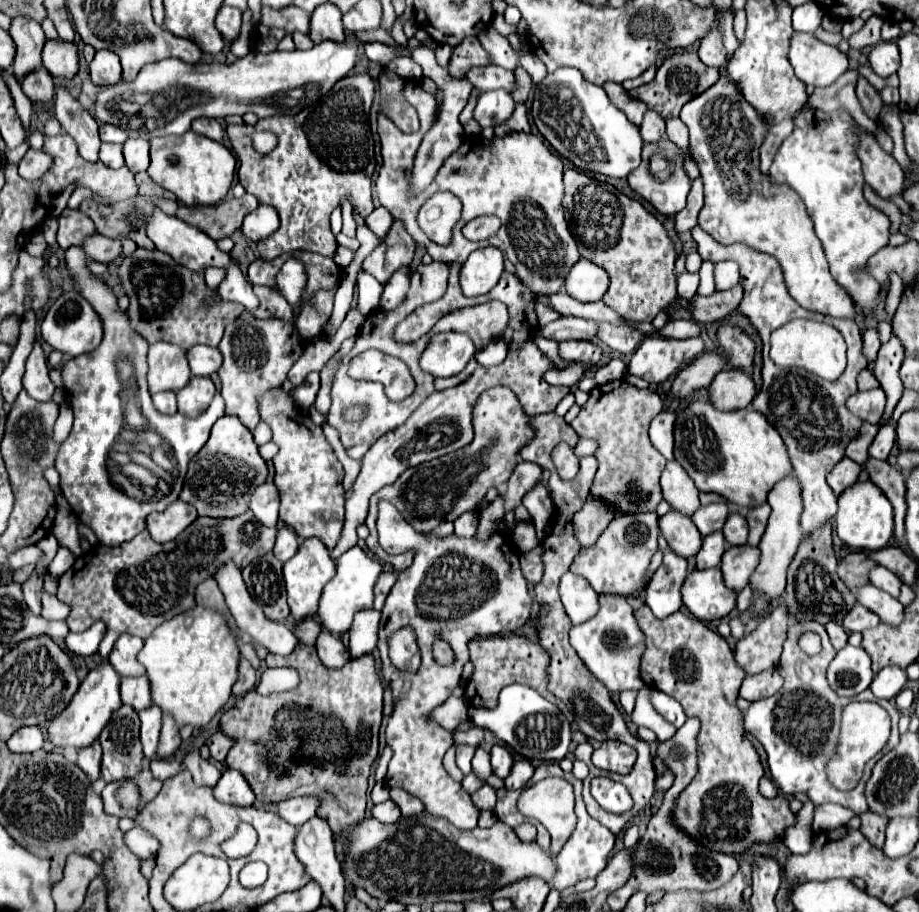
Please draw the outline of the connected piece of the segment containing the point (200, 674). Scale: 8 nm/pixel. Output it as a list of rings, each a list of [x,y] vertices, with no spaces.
[[[195,606],[193,610],[187,610],[153,630],[153,634],[145,640],[145,646],[139,652],[137,660],[147,670],[153,688],[153,702],[161,706],[163,712],[169,712],[163,714],[157,752],[159,758],[169,758],[179,748],[181,736],[177,724],[205,726],[215,716],[215,712],[225,706],[231,696],[231,688],[237,682],[239,658],[239,640],[231,632],[227,616],[213,608]]]

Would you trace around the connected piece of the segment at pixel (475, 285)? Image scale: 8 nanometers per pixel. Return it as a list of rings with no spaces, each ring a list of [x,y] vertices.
[[[493,248],[475,250],[461,268],[461,288],[465,296],[487,294],[503,274],[503,254]]]

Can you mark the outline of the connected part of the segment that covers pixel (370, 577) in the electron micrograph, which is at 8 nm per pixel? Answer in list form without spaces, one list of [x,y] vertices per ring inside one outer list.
[[[359,546],[349,548],[337,560],[337,574],[325,586],[325,592],[321,594],[321,600],[319,600],[317,616],[321,618],[323,628],[327,628],[333,634],[343,634],[343,632],[347,632],[351,628],[353,616],[357,612],[373,608],[373,588],[375,588],[375,582],[377,582],[381,572],[383,572],[381,562],[377,562],[375,558],[369,558]]]

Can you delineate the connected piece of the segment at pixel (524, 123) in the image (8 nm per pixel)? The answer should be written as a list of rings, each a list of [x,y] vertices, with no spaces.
[[[517,104],[513,114],[509,116],[509,120],[495,126],[497,136],[505,136],[505,134],[511,134],[511,132],[529,132],[529,130],[531,130],[531,126],[529,126],[529,120],[527,120],[525,104]]]

